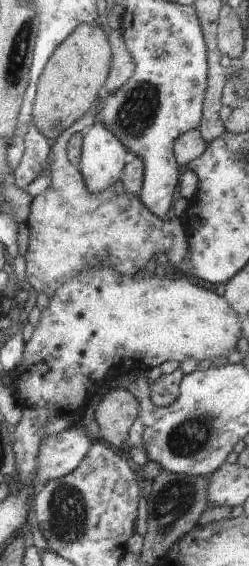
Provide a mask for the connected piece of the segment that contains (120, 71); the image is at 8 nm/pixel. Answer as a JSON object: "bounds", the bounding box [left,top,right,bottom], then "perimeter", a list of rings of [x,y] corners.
{"bounds":[99,28,135,100],"perimeter":[[[120,28],[116,30],[108,30],[107,32],[113,55],[111,58],[109,75],[105,82],[105,92],[104,94],[102,94],[102,96],[100,96],[99,100],[102,97],[110,96],[113,90],[120,88],[120,86],[122,86],[127,80],[130,80],[130,77],[134,74],[135,71],[134,59],[132,58],[132,56],[130,56],[130,53],[126,48]]]}

